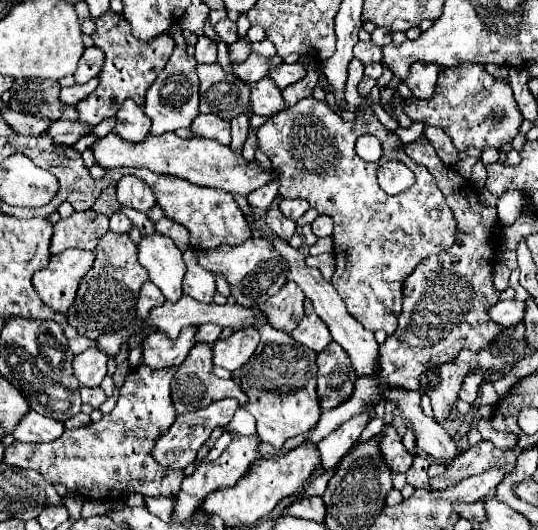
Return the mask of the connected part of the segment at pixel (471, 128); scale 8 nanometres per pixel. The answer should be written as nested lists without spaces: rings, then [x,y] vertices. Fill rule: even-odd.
[[[462,63],[458,67],[440,69],[436,93],[430,99],[404,99],[402,111],[414,121],[424,125],[436,125],[452,137],[458,151],[468,147],[498,149],[504,143],[510,143],[518,135],[522,115],[512,97],[512,89],[504,79],[494,79],[486,73],[484,65]]]

